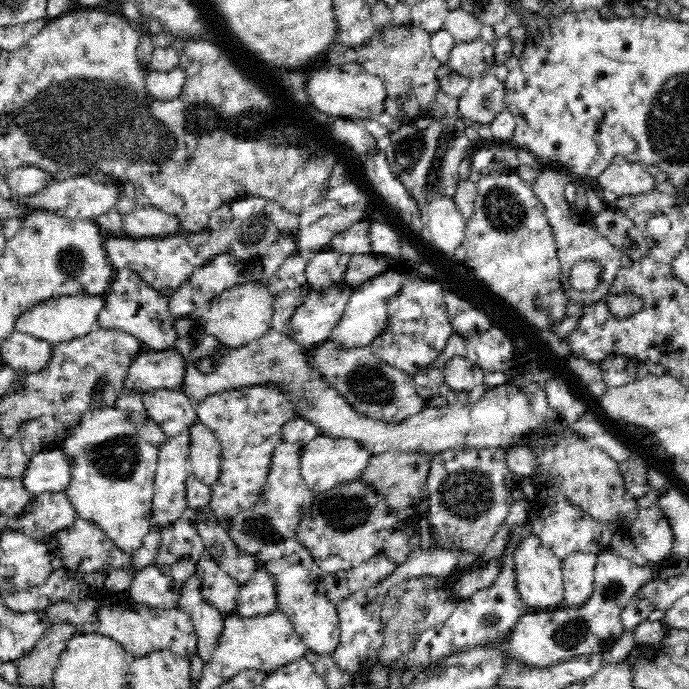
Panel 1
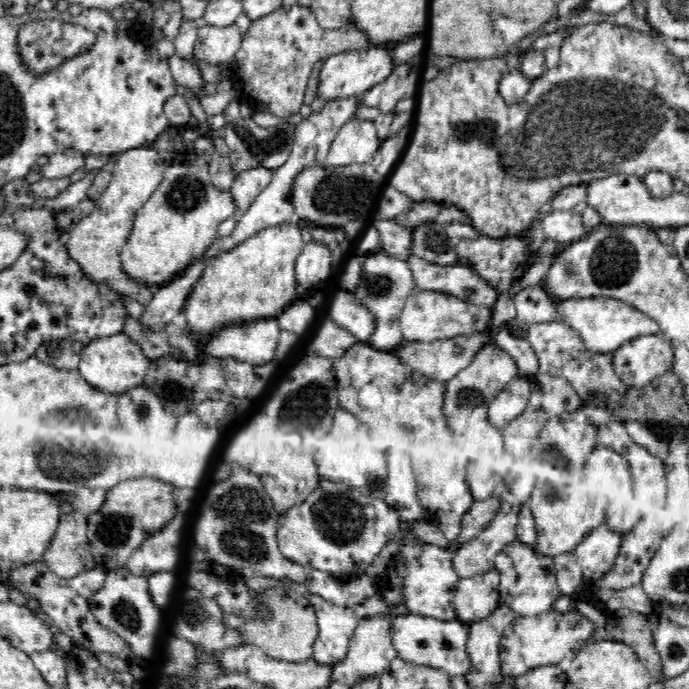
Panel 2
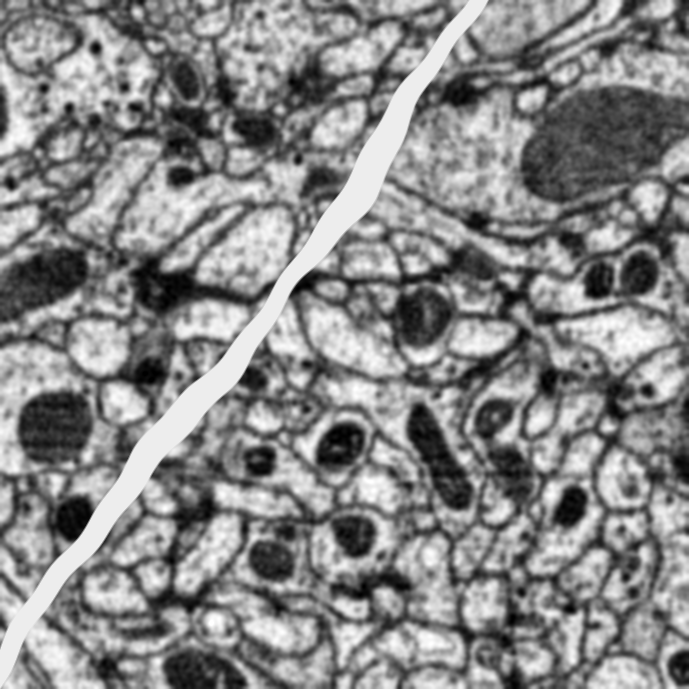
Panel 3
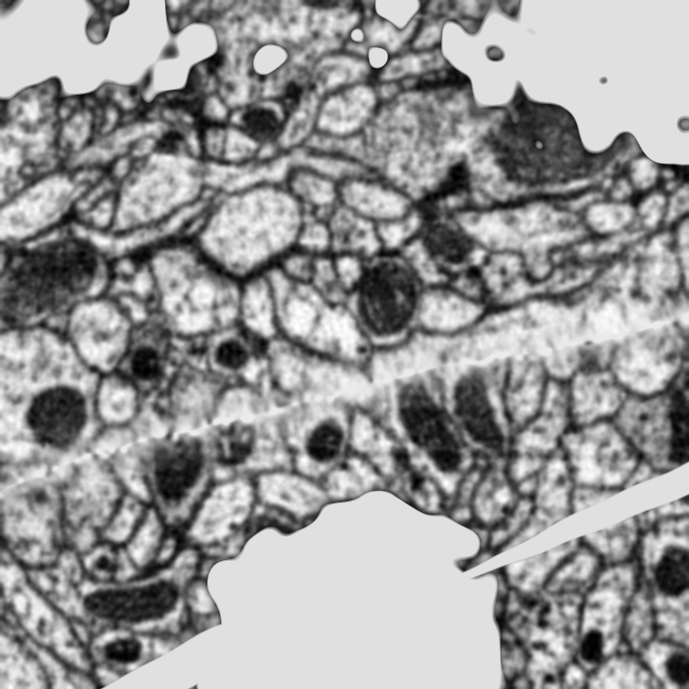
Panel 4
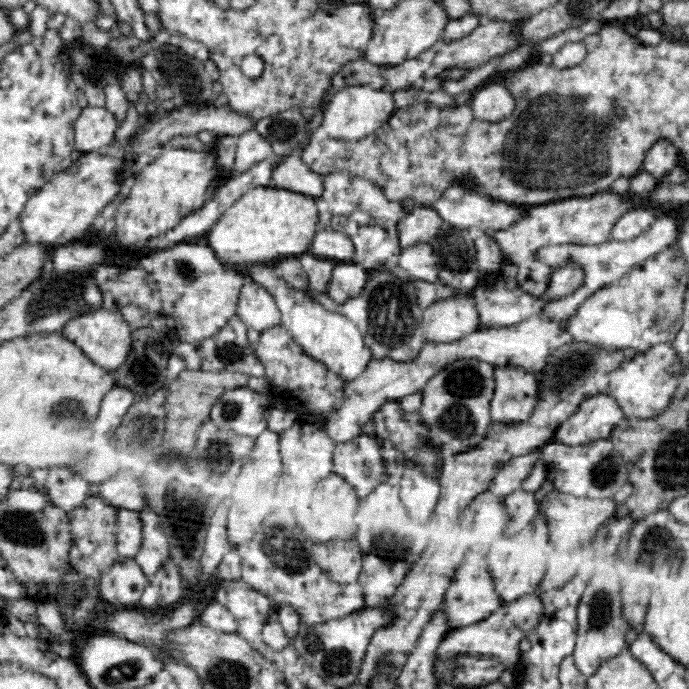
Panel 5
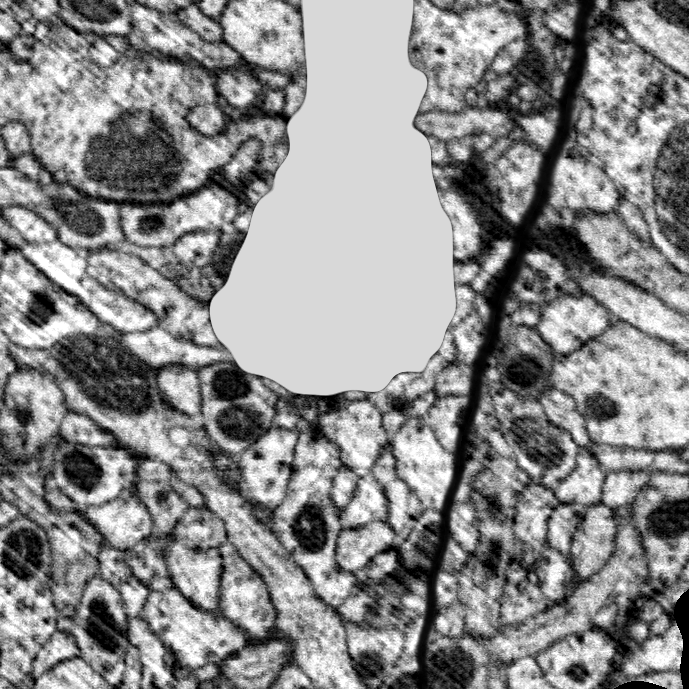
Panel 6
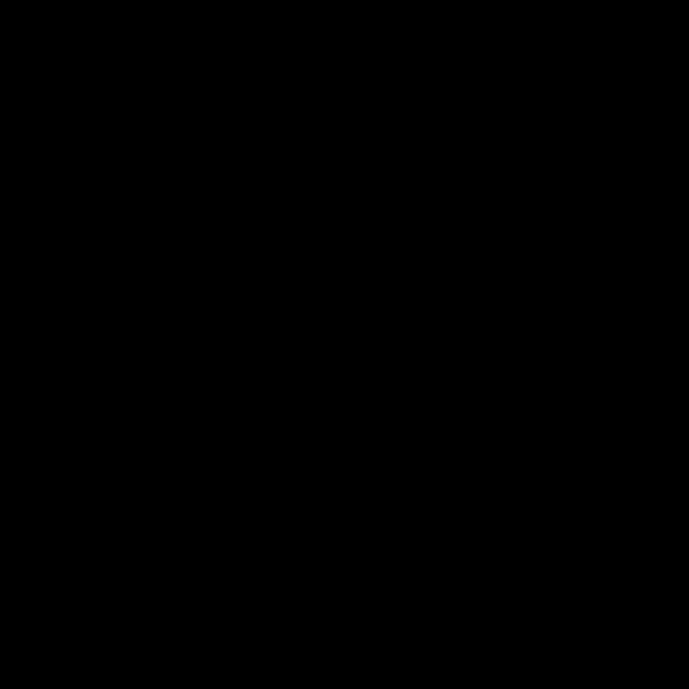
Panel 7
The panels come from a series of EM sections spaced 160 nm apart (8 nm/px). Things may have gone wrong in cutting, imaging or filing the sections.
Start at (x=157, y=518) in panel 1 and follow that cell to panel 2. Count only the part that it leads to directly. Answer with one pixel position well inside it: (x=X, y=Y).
(x=468, y=393)

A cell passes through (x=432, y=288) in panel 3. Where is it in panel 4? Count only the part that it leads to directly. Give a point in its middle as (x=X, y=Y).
(x=387, y=304)

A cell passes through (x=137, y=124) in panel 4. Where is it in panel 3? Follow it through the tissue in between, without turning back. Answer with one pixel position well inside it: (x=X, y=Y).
(x=68, y=175)

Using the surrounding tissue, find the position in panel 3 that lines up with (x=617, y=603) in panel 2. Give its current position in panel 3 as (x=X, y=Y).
(x=627, y=613)

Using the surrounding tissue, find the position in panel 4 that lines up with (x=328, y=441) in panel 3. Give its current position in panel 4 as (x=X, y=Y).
(x=315, y=417)

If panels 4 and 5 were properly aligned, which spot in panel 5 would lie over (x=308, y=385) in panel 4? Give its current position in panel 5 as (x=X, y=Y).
(x=309, y=386)

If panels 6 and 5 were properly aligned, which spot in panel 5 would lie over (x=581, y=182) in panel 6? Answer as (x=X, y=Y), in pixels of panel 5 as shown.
(x=78, y=184)

